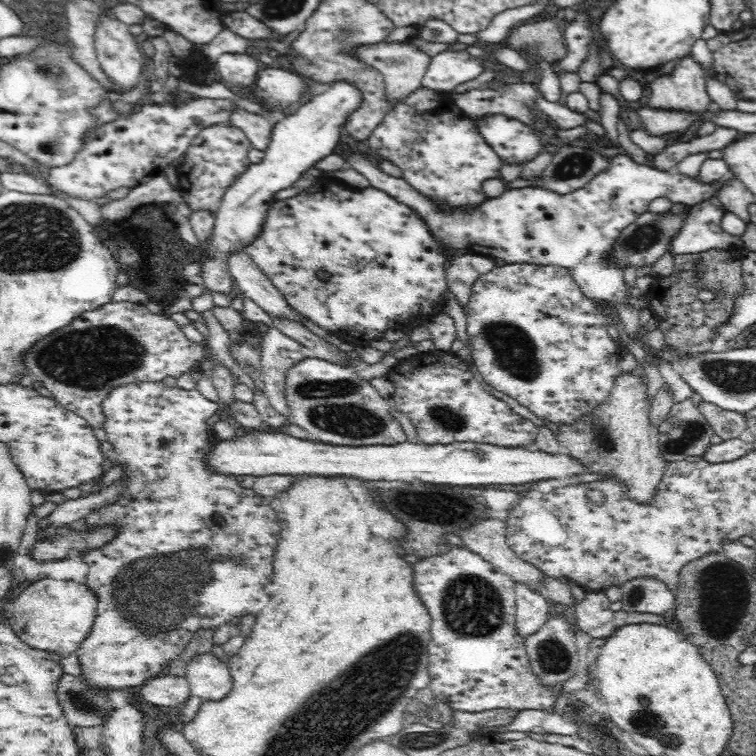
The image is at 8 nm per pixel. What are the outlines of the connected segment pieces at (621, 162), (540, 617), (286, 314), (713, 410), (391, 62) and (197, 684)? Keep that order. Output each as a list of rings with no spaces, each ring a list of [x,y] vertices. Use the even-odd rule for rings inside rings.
[[[351,150],[345,156],[345,160],[350,163],[356,173],[364,176],[372,187],[387,192],[398,202],[414,209],[425,221],[434,237],[440,240],[447,249],[460,250],[462,248],[468,253],[505,260],[508,264],[527,263],[539,266],[556,266],[570,273],[582,292],[592,301],[612,302],[612,304],[628,302],[624,272],[611,260],[612,246],[614,246],[615,240],[621,236],[622,230],[631,226],[641,215],[648,213],[651,203],[655,199],[668,198],[674,204],[684,204],[692,208],[714,197],[725,185],[724,180],[721,180],[712,186],[704,186],[700,183],[700,179],[686,178],[674,170],[664,171],[656,167],[638,166],[628,155],[620,151],[612,158],[611,165],[592,178],[587,186],[582,187],[581,190],[569,192],[568,195],[560,195],[552,190],[547,190],[547,188],[528,187],[506,191],[500,198],[487,198],[476,209],[476,214],[436,214],[436,210],[432,210],[432,202],[424,202],[424,198],[420,198],[420,194],[412,194],[412,190],[408,190],[408,186],[404,186],[404,182],[400,182],[400,178],[382,171],[364,154]]]
[[[520,581],[515,582],[515,593],[516,632],[525,638],[546,624],[551,603],[540,591]]]
[[[246,253],[233,255],[229,261],[233,280],[236,280],[236,286],[245,298],[252,299],[267,312],[276,321],[290,321],[298,323],[302,327],[306,327],[309,322],[308,317],[305,317],[288,301],[284,300],[280,292],[277,292],[276,286],[268,277],[258,269],[256,262]]]
[[[705,402],[698,409],[708,419],[715,434],[725,441],[746,437],[745,412],[724,410],[724,408],[708,402]]]
[[[376,44],[360,45],[350,50],[352,55],[356,55],[358,59],[362,59],[368,66],[378,68],[379,73],[383,76],[384,86],[386,89],[386,97],[390,101],[391,106],[396,106],[406,95],[412,91],[416,91],[422,86],[422,78],[428,70],[431,58],[416,52],[410,44]]]
[[[216,654],[196,655],[187,665],[190,694],[203,701],[223,700],[233,688],[229,664]]]

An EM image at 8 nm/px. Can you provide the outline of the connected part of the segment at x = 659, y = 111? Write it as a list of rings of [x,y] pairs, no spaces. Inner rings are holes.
[[[644,108],[636,110],[643,122],[643,130],[650,136],[663,137],[683,129],[693,116],[684,112],[665,112],[662,108]]]

